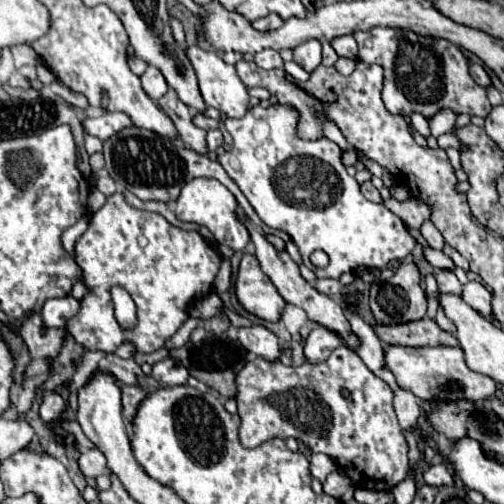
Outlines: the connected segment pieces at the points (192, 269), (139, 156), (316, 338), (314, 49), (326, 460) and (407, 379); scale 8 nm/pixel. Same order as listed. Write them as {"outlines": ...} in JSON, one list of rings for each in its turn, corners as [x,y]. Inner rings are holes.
{"outlines":[[[[115,192],[107,196],[107,202],[103,208],[99,208],[91,220],[89,228],[77,238],[75,242],[75,262],[83,270],[83,282],[91,290],[81,300],[81,310],[77,316],[67,320],[67,332],[75,336],[79,344],[83,344],[87,350],[101,350],[101,352],[115,352],[121,344],[129,342],[133,344],[135,352],[155,352],[159,350],[167,338],[171,338],[181,324],[189,318],[189,304],[197,298],[203,298],[211,292],[213,280],[219,272],[221,258],[219,254],[203,240],[199,232],[187,232],[181,228],[171,226],[161,214],[147,212],[141,208],[133,208],[127,204],[125,196],[121,192]],[[111,286],[125,288],[135,306],[137,306],[137,324],[133,328],[121,328],[113,314],[113,302],[111,302]]],[[[131,126],[131,128],[125,128],[125,130],[117,132],[115,136],[111,136],[103,146],[103,154],[105,154],[105,168],[107,168],[109,176],[117,182],[117,186],[121,186],[123,190],[129,190],[139,200],[173,202],[181,194],[183,184],[187,184],[189,180],[195,180],[195,178],[201,178],[201,176],[221,178],[221,184],[227,186],[233,192],[233,196],[237,198],[245,216],[253,224],[261,226],[265,234],[281,234],[281,232],[275,232],[275,230],[267,228],[259,220],[259,216],[253,212],[253,208],[247,202],[247,198],[243,196],[243,192],[237,188],[237,184],[233,184],[233,180],[227,176],[227,172],[223,170],[223,166],[219,162],[209,160],[207,156],[203,156],[199,152],[193,152],[191,148],[187,148],[185,144],[181,144],[177,140],[171,140],[167,136],[157,136],[155,132]]],[[[315,326],[305,340],[305,348],[303,348],[305,360],[309,364],[319,364],[321,360],[327,360],[329,352],[333,352],[333,348],[337,348],[341,344],[343,344],[343,340],[337,334],[325,330],[323,326]]],[[[307,40],[293,50],[293,60],[307,72],[313,72],[321,64],[321,44],[317,40]]],[[[313,454],[309,462],[311,462],[311,478],[317,478],[321,484],[333,470],[337,470],[335,462],[325,454]]],[[[389,346],[385,352],[385,366],[395,374],[401,388],[411,390],[417,398],[431,400],[485,400],[491,398],[499,384],[483,374],[477,374],[467,368],[463,360],[463,352],[459,346],[437,346],[437,348],[405,348],[405,346]]]]}

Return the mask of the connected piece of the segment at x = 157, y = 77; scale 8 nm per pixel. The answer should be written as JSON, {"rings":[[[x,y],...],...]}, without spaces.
{"rings":[[[147,66],[147,70],[141,74],[141,84],[151,100],[159,100],[169,90],[169,86],[165,84],[165,78],[161,76],[161,70],[153,66]]]}

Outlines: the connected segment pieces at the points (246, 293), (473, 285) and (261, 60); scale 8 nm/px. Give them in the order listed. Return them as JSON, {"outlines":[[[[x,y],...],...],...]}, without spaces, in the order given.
{"outlines":[[[[243,254],[235,292],[243,308],[263,320],[279,320],[281,308],[285,300],[273,286],[273,282],[261,272],[261,266],[257,264],[257,258],[253,254]]],[[[467,282],[465,286],[463,286],[463,300],[471,306],[471,308],[475,308],[475,310],[479,310],[481,314],[485,314],[485,316],[491,316],[491,306],[489,306],[489,300],[491,300],[491,294],[489,294],[489,290],[481,284],[481,282]]],[[[261,50],[255,54],[255,64],[259,68],[271,70],[271,68],[283,68],[283,60],[277,50]]]]}

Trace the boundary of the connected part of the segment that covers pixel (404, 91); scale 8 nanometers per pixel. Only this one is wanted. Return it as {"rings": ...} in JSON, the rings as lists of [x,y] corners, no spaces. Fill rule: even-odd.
{"rings":[[[371,28],[369,32],[355,32],[353,36],[359,44],[357,60],[381,64],[385,70],[383,102],[389,112],[407,116],[421,112],[425,118],[431,118],[441,108],[451,108],[457,114],[481,118],[491,112],[485,88],[473,82],[473,78],[469,76],[467,58],[449,40],[421,36],[405,32],[401,28]],[[407,46],[409,52],[405,50]]]}

